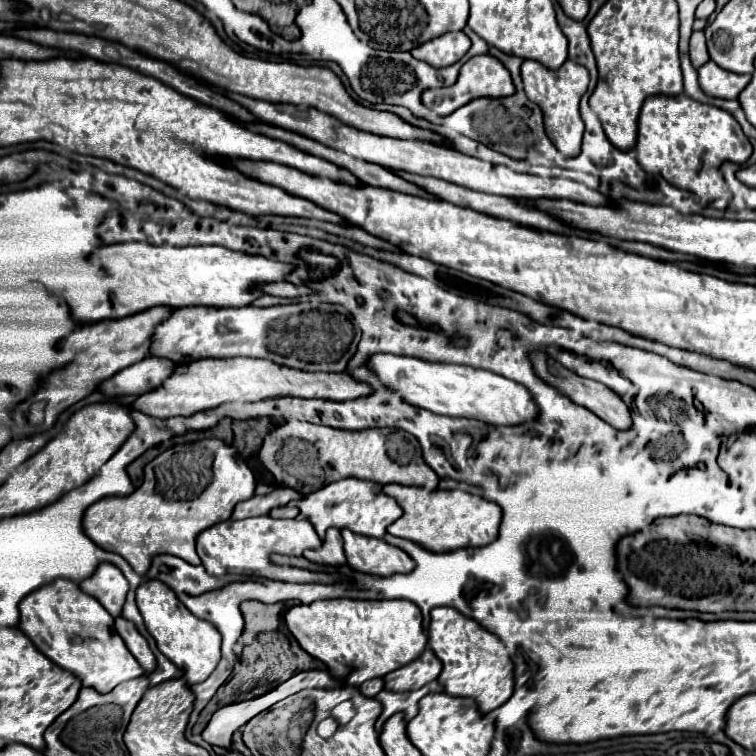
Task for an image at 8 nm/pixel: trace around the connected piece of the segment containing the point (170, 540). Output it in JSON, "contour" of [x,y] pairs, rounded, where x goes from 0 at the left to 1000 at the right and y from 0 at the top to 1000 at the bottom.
{"contour":[[[272,579],[272,582],[262,582],[251,587],[233,587],[193,614],[190,638],[180,651],[161,659],[156,656],[135,659],[124,664],[122,669],[116,669],[111,680],[111,690],[108,690],[111,704],[132,725],[156,730],[185,762],[193,759],[198,741],[206,733],[228,733],[259,749],[265,746],[265,738],[259,733],[259,709],[267,701],[302,688],[315,664],[336,656],[336,640],[339,640],[336,627],[325,616],[320,603],[312,598],[312,593],[296,587],[294,582]]]}

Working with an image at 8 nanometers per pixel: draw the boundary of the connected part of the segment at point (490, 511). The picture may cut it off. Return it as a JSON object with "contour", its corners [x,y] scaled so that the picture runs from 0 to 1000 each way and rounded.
{"contour":[[[511,640],[508,651],[521,656],[524,664],[532,669],[534,680],[513,696],[519,709],[537,712],[561,722],[569,730],[598,730],[606,725],[635,725],[646,722],[659,712],[659,698],[664,688],[664,672],[653,664],[646,664],[635,656],[608,651],[608,648],[563,648],[548,643],[526,643]]]}

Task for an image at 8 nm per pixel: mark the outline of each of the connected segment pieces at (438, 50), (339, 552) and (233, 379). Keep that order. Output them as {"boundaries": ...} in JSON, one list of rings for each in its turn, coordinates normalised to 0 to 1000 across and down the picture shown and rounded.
{"boundaries":[[[[593,42],[542,66],[542,71],[550,79],[566,82],[574,90],[590,90],[606,82],[619,69],[619,63],[622,63],[622,50],[614,42]]],[[[437,698],[431,704],[431,712],[421,728],[405,728],[402,738],[418,746],[431,746],[431,749],[455,749],[455,725],[452,725],[452,709],[447,698]]],[[[270,474],[251,481],[233,484],[233,492],[209,516],[188,521],[177,532],[177,542],[188,542],[204,553],[254,550],[272,540],[286,540],[296,532],[344,532],[370,524],[392,526],[431,526],[431,529],[468,529],[489,524],[495,516],[487,505],[479,505],[458,492],[405,492],[381,484],[365,484],[347,474]]]]}

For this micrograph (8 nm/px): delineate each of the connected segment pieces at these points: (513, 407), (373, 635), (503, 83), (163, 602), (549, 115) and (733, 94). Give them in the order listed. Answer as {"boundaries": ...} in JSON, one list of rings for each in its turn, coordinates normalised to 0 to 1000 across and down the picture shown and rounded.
{"boundaries":[[[[497,468],[489,474],[487,484],[505,500],[508,508],[526,516],[537,532],[582,550],[630,553],[656,563],[685,563],[712,553],[712,537],[704,521],[690,508],[669,503],[653,492],[603,481],[574,481],[524,468]]],[[[421,794],[384,804],[376,820],[386,841],[410,868],[429,876],[442,897],[466,907],[476,907],[489,897],[505,897],[537,881],[566,852],[558,833],[558,810],[548,796],[537,794]]],[[[638,71],[638,74],[627,74],[622,77],[611,90],[608,90],[608,101],[606,108],[601,114],[593,116],[579,116],[579,119],[561,119],[558,124],[558,135],[574,146],[582,153],[593,153],[598,151],[606,140],[614,140],[624,132],[632,130],[667,130],[667,127],[677,127],[680,124],[680,111],[675,103],[675,95],[667,90],[667,85],[661,79],[656,79],[648,71]]],[[[193,767],[180,778],[180,799],[190,817],[198,841],[206,847],[209,860],[225,870],[241,889],[249,905],[270,902],[291,876],[291,839],[283,825],[259,817],[233,791],[230,780],[217,775],[212,767]]],[[[693,79],[688,93],[690,93],[690,108],[693,108],[696,127],[706,138],[712,138],[720,148],[722,175],[725,175],[728,185],[749,206],[762,206],[767,201],[770,177],[772,177],[772,161],[765,148],[765,135],[767,135],[770,124],[778,119],[778,108],[780,108],[778,93],[757,79],[749,79],[738,93],[725,93],[722,87],[717,87],[712,82]]],[[[939,79],[923,93],[923,106],[926,106],[926,116],[931,119],[931,124],[937,124],[942,130],[974,132],[976,124],[995,106],[995,101],[955,93],[950,85],[944,85]]]]}

